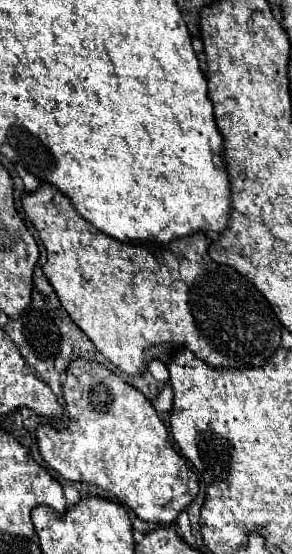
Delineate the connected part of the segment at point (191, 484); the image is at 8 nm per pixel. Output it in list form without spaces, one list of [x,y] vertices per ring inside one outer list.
[[[72,360],[68,364],[66,376],[64,400],[68,408],[68,424],[66,428],[54,428],[50,424],[40,424],[36,428],[36,440],[42,458],[66,480],[88,482],[104,488],[124,506],[130,506],[144,522],[166,526],[174,522],[174,518],[196,498],[198,478],[186,460],[172,448],[168,430],[150,400],[128,382],[122,382],[118,374],[92,360]]]

